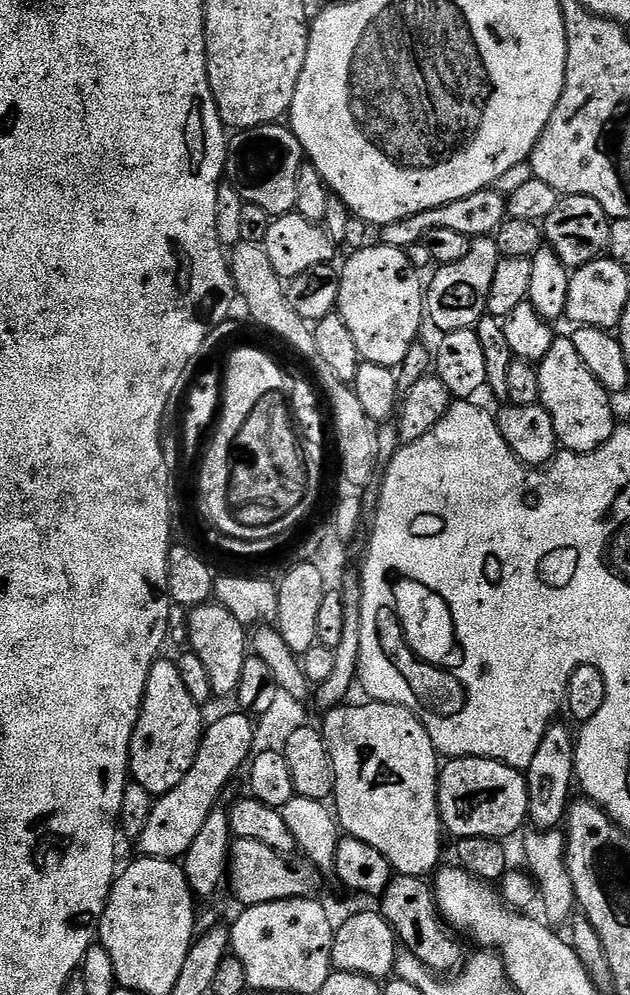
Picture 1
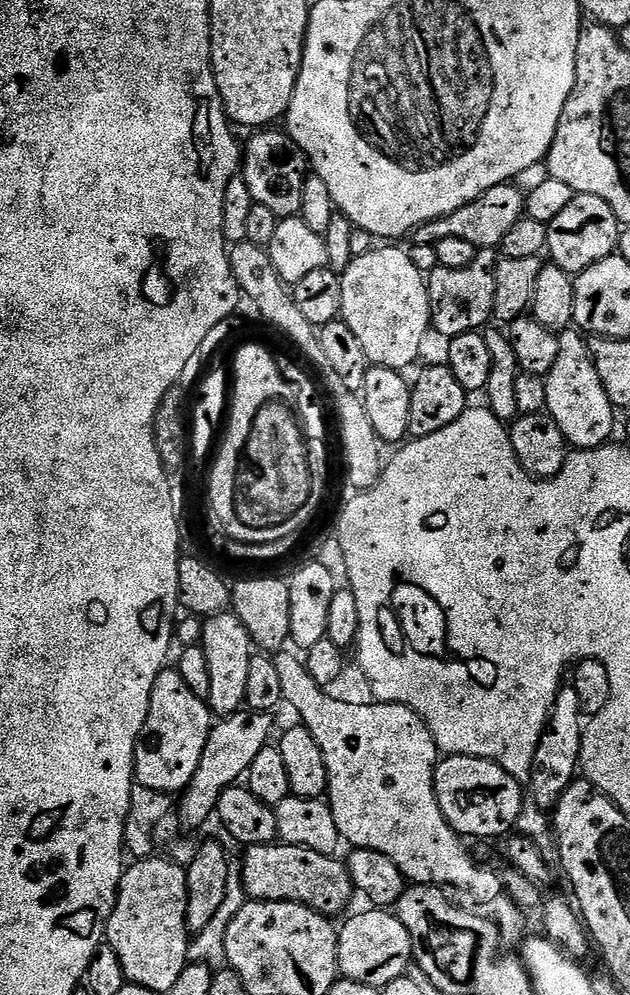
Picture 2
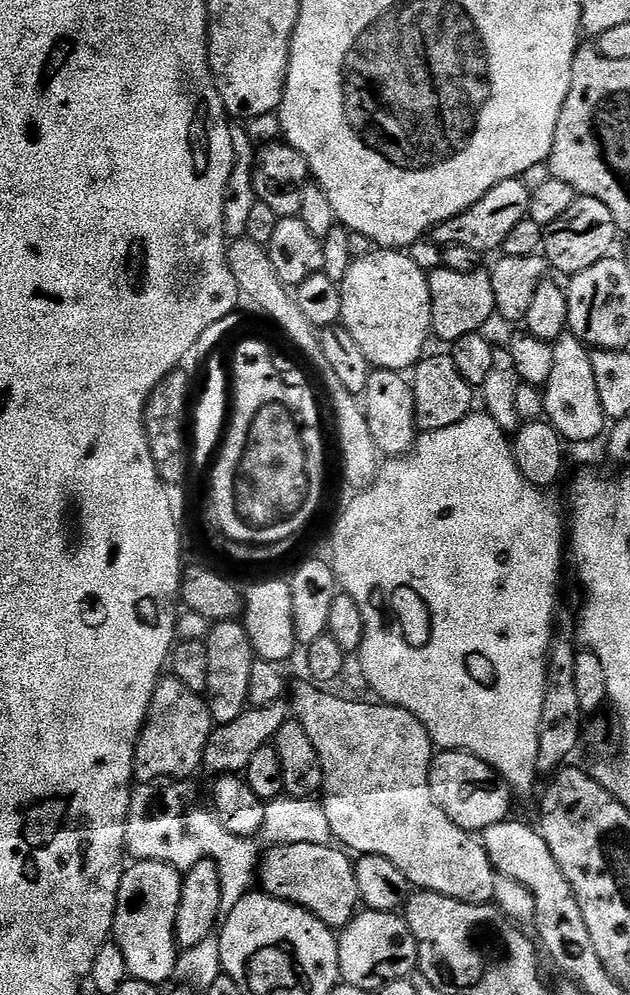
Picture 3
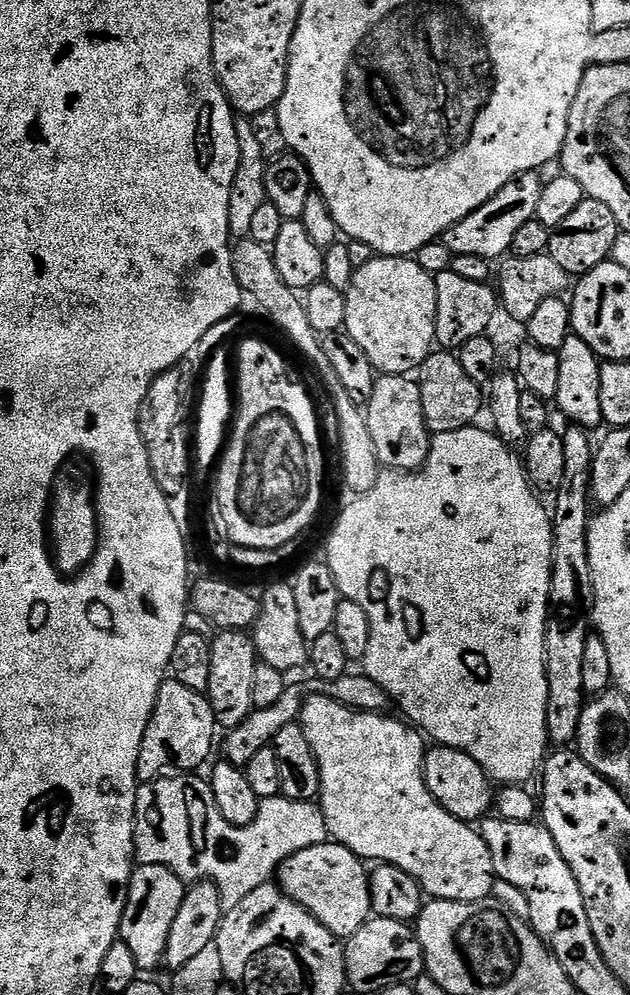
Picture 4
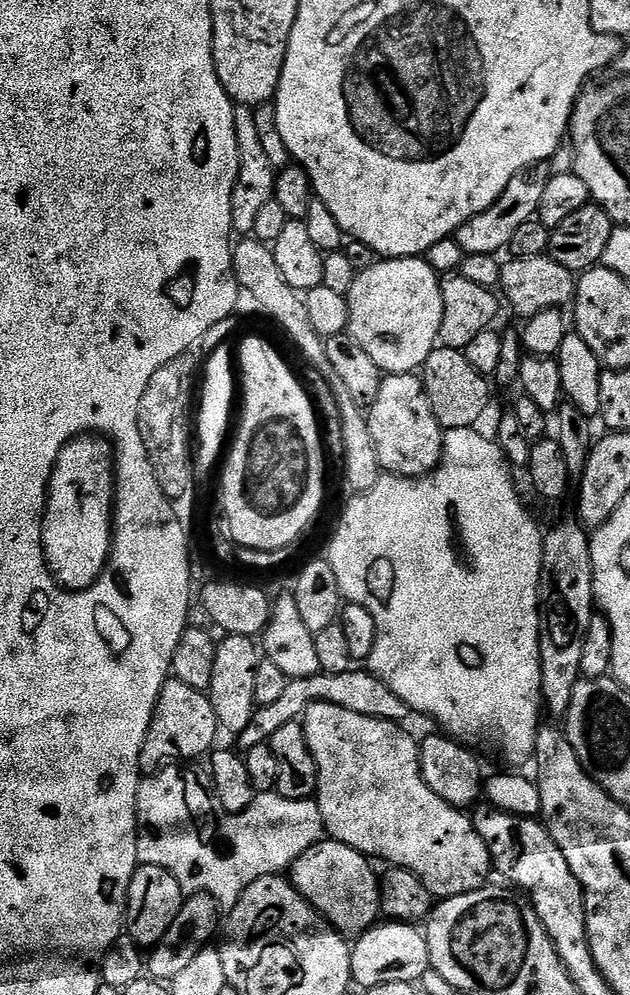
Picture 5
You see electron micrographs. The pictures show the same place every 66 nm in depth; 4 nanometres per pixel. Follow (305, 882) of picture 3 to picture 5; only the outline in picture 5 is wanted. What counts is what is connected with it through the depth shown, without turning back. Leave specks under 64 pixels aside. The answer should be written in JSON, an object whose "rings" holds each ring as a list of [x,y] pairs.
{"rings":[[[325,838],[318,844],[312,844],[310,850],[306,850],[306,854],[302,854],[292,863],[290,879],[292,885],[302,894],[302,898],[306,898],[306,902],[311,908],[315,908],[337,932],[361,934],[377,923],[378,917],[381,915],[380,880],[378,872],[376,876],[375,870],[372,869],[372,864],[373,861],[358,850],[354,850],[337,840]]]}

